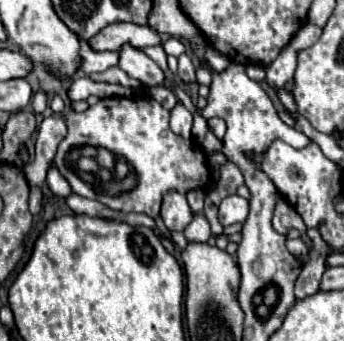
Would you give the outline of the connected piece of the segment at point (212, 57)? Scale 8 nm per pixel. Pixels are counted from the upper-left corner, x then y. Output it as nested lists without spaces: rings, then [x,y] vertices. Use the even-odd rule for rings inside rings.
[[[208,47],[208,51],[206,51],[206,61],[208,61],[208,65],[210,65],[214,71],[224,71],[226,65],[230,63],[230,59],[224,57],[224,55],[220,55],[214,47]]]

